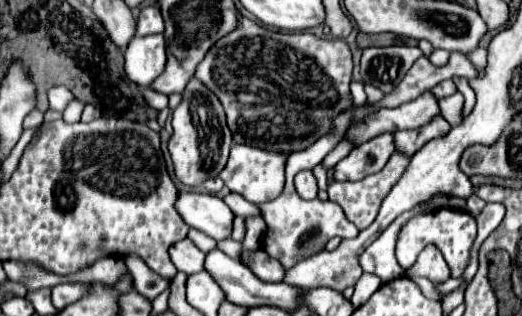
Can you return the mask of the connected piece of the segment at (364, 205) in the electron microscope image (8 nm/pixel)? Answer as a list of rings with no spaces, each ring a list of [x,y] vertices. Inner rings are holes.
[[[392,157],[390,163],[382,169],[382,173],[366,179],[366,189],[362,189],[362,181],[354,183],[330,183],[328,199],[338,203],[344,209],[348,221],[352,221],[360,231],[366,229],[378,215],[378,207],[382,199],[390,193],[390,189],[406,171],[410,157]]]

